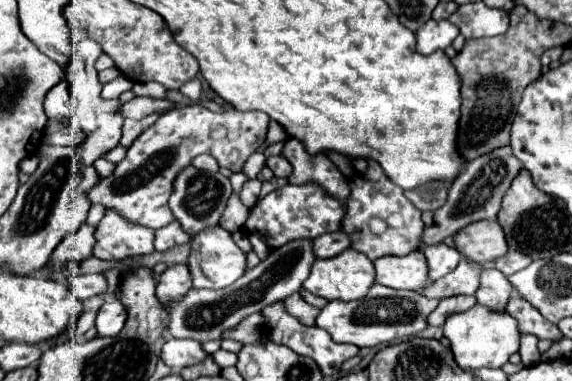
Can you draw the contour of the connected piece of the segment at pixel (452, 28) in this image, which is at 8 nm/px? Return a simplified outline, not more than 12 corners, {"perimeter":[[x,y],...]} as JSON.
{"perimeter":[[430,19],[416,31],[416,51],[430,55],[452,45],[460,31]]}

